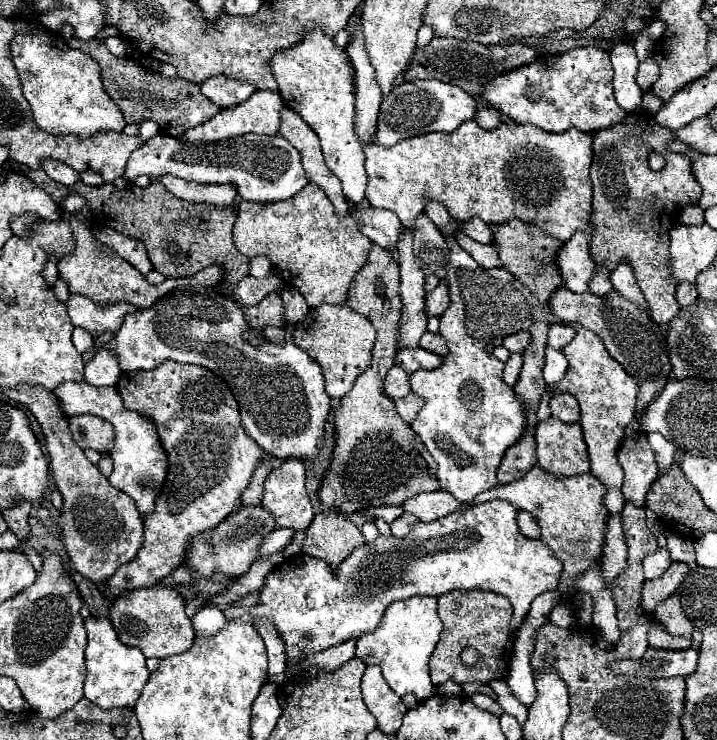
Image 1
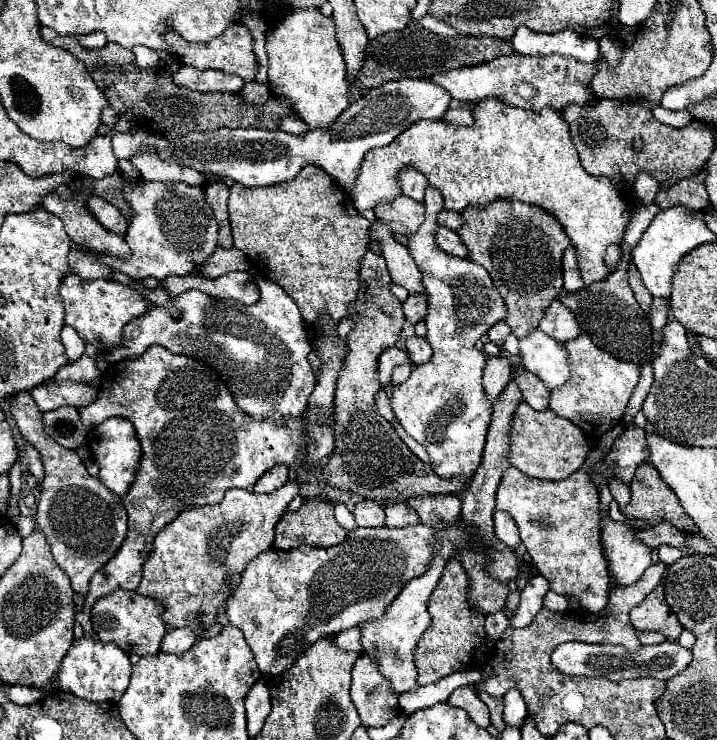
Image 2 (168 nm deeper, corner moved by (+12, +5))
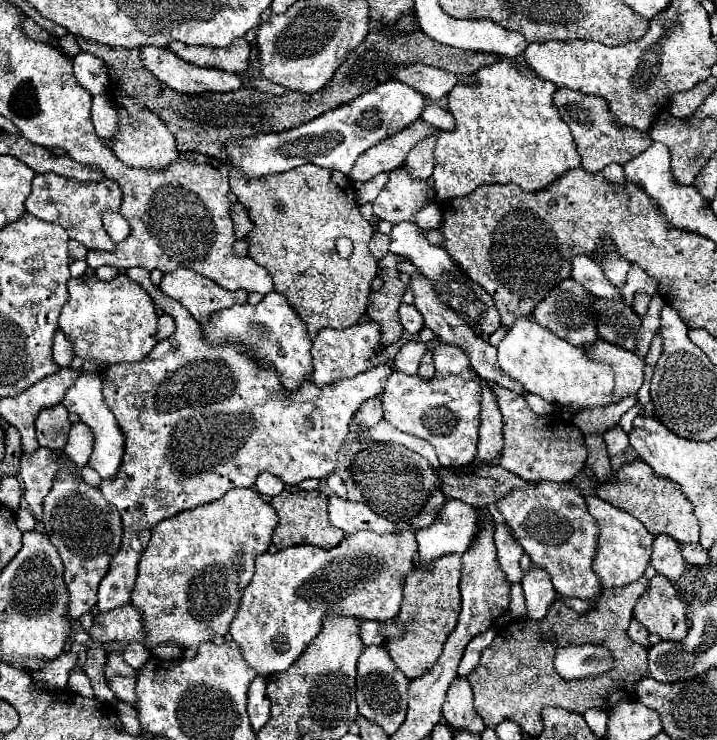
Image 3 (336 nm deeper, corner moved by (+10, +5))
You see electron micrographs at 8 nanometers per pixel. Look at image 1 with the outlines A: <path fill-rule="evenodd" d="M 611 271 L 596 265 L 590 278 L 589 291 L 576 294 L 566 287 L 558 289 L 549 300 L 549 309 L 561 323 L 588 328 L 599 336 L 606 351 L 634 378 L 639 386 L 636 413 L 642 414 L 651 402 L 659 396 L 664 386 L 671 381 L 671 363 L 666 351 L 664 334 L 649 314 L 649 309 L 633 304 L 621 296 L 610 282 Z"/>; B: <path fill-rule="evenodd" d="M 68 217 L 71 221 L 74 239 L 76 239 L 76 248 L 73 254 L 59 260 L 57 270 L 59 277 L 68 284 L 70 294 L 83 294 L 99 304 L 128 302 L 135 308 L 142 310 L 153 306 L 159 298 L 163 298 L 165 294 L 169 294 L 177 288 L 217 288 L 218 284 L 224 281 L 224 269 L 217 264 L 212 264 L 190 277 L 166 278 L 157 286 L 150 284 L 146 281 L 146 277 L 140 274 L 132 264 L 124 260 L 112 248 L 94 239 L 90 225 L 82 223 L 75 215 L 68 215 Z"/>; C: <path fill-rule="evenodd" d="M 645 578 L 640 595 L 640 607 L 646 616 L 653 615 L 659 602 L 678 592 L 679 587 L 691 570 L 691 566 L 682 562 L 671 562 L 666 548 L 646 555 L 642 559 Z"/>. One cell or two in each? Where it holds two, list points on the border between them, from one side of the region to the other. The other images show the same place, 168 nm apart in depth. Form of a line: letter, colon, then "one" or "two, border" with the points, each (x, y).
A: two, border (615, 289), (604, 295), (595, 295), (589, 292)
B: one
C: two, border (671, 562), (658, 577), (645, 581)

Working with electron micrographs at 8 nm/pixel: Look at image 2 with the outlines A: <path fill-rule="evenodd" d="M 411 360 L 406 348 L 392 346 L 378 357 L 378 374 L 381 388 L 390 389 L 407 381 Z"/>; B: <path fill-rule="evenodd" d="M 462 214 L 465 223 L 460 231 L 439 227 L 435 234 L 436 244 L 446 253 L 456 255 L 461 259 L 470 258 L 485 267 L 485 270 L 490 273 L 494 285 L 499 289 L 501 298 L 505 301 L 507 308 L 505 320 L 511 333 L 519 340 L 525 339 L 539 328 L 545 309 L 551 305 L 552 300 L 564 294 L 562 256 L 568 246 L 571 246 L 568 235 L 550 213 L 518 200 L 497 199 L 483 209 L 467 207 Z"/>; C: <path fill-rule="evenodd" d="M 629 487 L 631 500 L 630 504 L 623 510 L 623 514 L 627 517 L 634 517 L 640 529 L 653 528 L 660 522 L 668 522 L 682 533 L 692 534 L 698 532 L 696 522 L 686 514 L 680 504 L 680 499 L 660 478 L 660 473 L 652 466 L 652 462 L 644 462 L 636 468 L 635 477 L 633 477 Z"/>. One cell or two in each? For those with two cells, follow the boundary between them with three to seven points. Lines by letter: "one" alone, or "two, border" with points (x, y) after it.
A: two, border (410, 364), (398, 364), (392, 370), (388, 381), (389, 386)
B: two, border (457, 232), (457, 235), (467, 248), (469, 257)
C: one

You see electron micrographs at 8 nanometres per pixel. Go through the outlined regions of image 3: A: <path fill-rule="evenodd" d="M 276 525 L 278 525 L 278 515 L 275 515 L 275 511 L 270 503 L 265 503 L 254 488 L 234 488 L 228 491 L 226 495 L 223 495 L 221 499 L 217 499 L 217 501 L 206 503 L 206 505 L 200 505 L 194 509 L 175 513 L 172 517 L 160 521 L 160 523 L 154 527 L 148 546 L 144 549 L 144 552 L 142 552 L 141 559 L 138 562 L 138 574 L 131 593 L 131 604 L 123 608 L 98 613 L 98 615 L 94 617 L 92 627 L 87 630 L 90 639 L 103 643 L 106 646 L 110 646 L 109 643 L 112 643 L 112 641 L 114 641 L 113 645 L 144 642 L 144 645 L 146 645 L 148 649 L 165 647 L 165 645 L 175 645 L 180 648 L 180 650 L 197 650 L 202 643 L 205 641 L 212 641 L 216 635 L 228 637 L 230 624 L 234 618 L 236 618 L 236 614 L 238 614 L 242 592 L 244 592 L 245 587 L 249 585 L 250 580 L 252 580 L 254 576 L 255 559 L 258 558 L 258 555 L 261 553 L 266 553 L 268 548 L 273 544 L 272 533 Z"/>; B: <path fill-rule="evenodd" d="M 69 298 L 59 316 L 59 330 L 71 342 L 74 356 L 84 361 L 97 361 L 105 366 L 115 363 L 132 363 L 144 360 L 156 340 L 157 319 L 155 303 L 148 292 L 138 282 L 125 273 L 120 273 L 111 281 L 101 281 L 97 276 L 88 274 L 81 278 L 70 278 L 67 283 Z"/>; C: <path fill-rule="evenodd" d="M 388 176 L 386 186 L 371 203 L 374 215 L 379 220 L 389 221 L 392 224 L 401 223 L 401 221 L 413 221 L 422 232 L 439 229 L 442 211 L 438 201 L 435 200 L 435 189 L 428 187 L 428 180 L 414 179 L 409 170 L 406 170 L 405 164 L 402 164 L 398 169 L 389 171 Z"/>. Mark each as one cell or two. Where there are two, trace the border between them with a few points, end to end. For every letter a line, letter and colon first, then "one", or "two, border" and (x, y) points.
A: two, border (131, 604), (141, 614), (143, 641)
B: one
C: two, border (434, 200), (420, 208), (413, 215), (413, 220)

